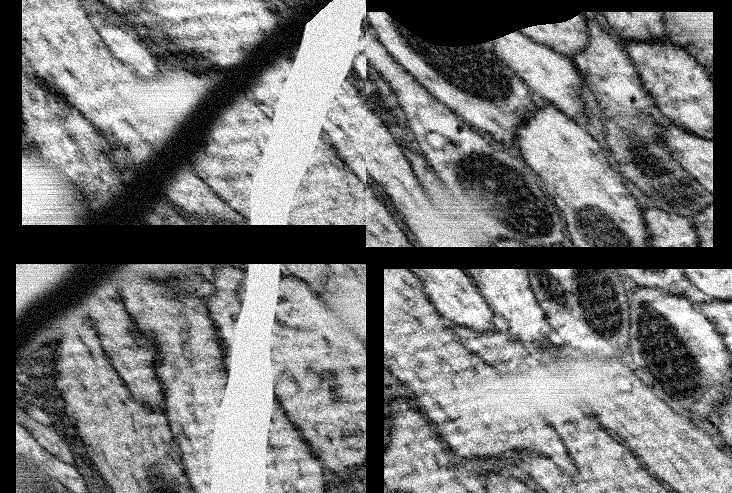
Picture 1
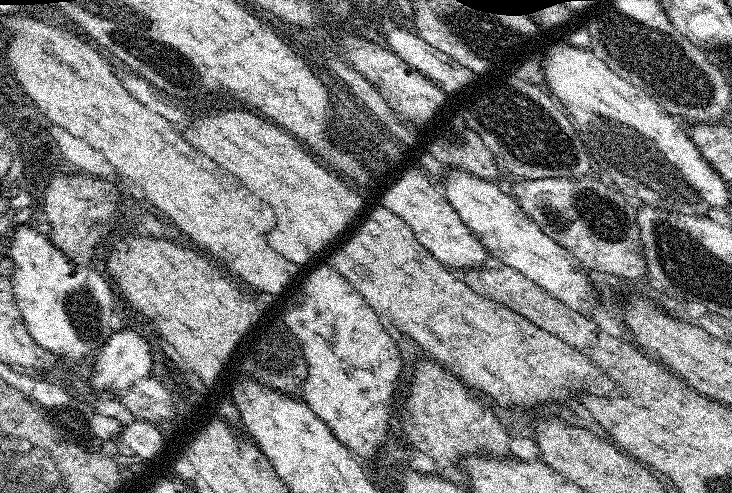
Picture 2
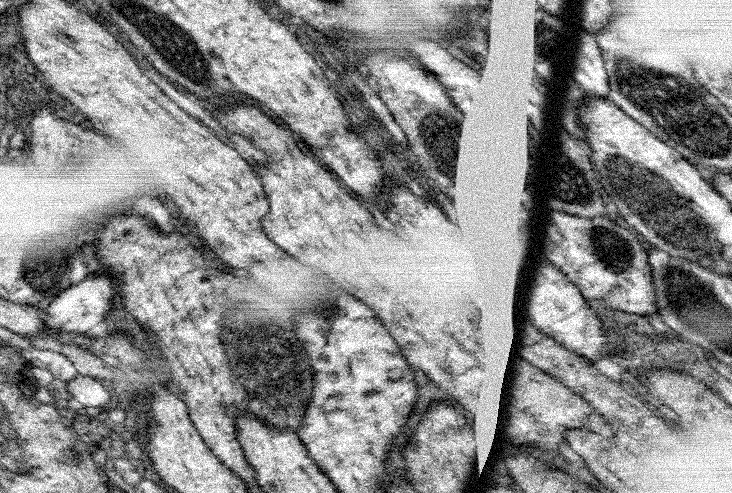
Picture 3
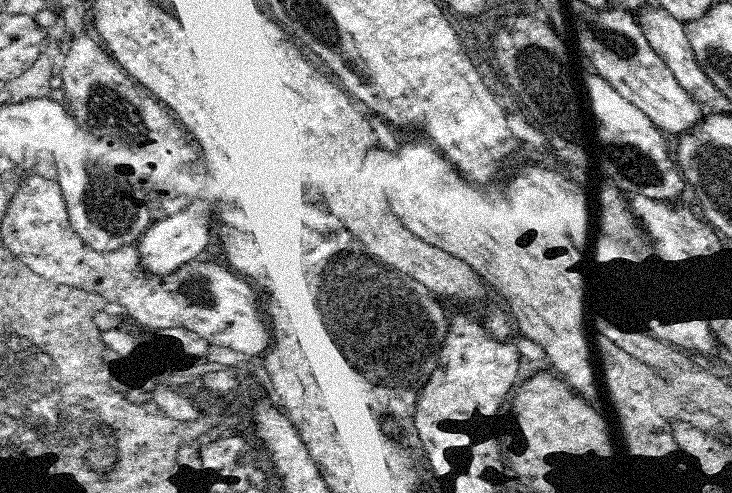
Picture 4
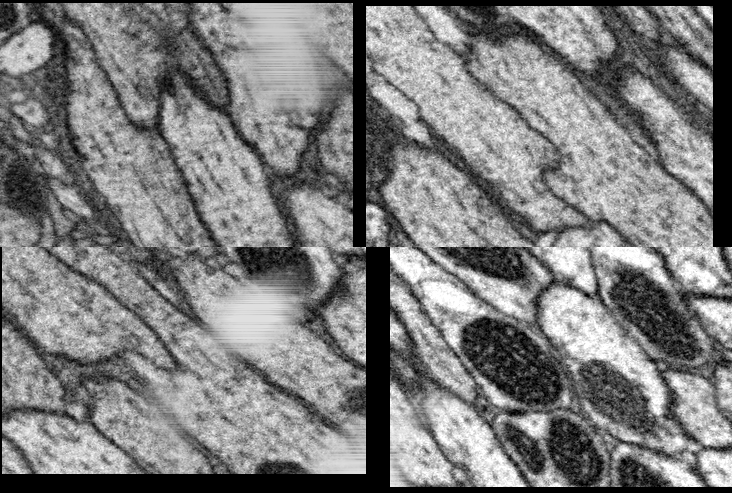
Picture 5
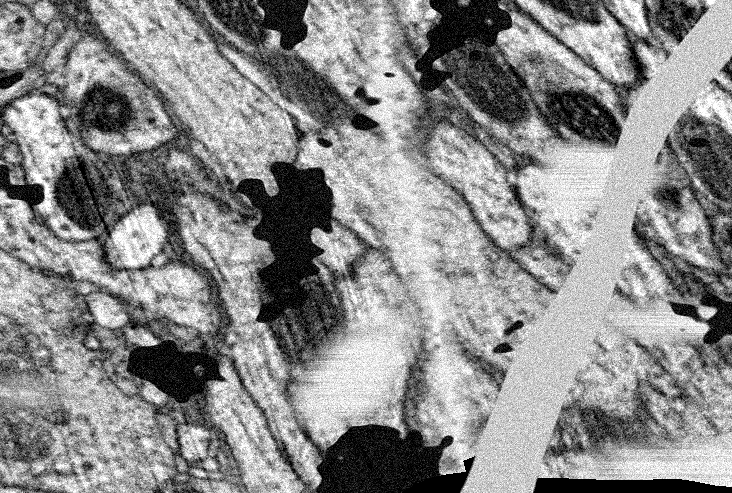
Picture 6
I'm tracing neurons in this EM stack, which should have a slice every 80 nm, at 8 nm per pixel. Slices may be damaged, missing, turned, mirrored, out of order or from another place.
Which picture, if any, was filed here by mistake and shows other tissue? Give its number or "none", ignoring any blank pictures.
none

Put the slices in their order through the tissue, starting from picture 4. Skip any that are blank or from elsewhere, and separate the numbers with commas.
4, 6, 3, 2, 5, 1

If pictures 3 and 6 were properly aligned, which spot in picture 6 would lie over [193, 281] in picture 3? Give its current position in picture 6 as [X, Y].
[226, 224]

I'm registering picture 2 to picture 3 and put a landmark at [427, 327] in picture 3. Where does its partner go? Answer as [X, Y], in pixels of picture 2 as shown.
[407, 296]

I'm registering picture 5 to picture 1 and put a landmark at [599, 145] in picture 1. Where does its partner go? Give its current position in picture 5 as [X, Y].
[600, 302]

